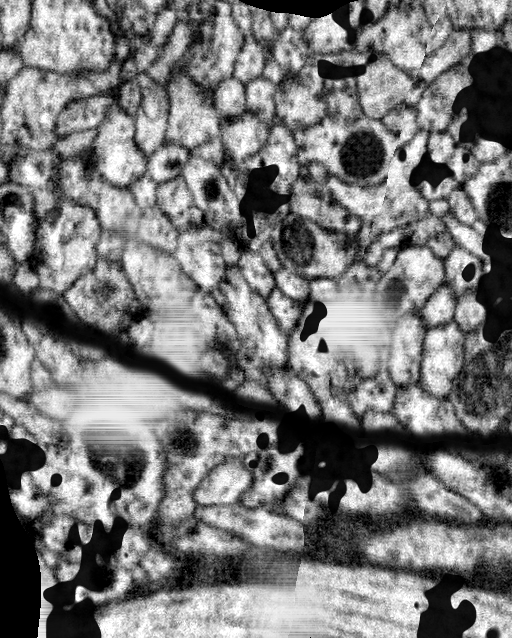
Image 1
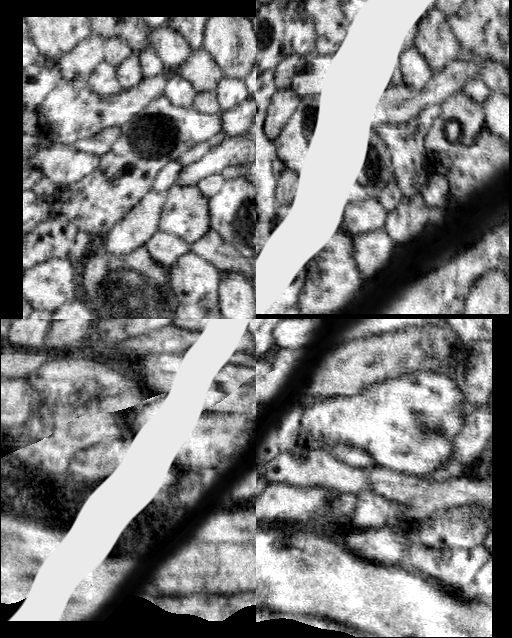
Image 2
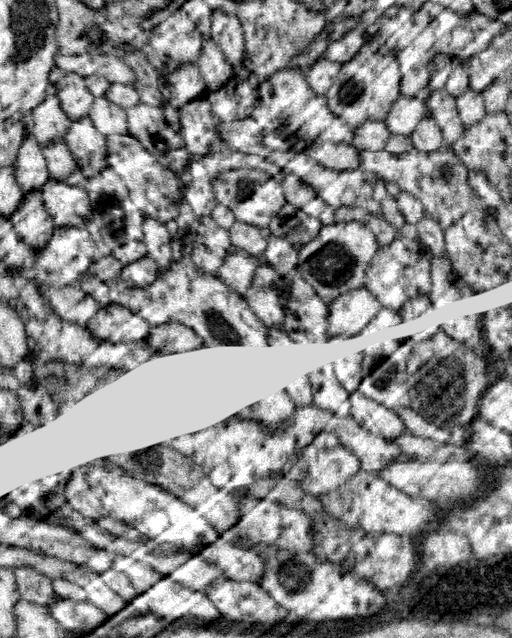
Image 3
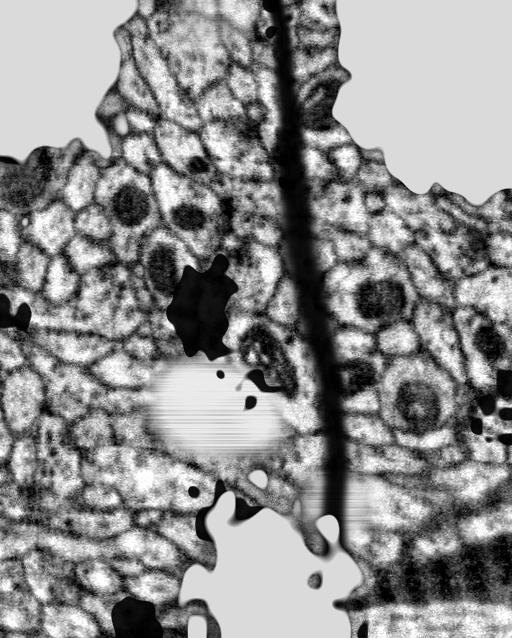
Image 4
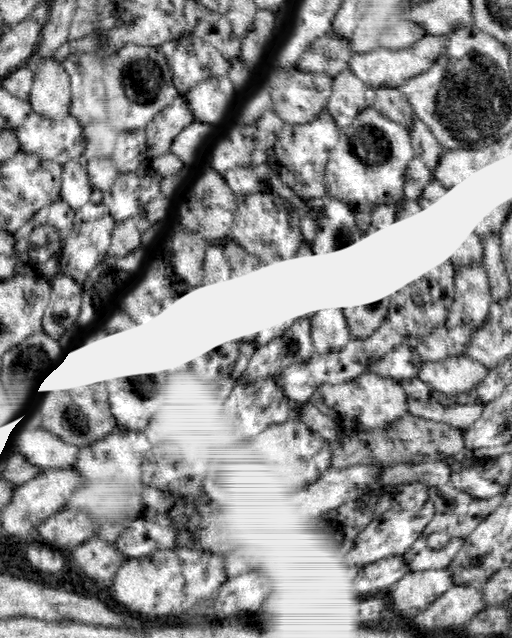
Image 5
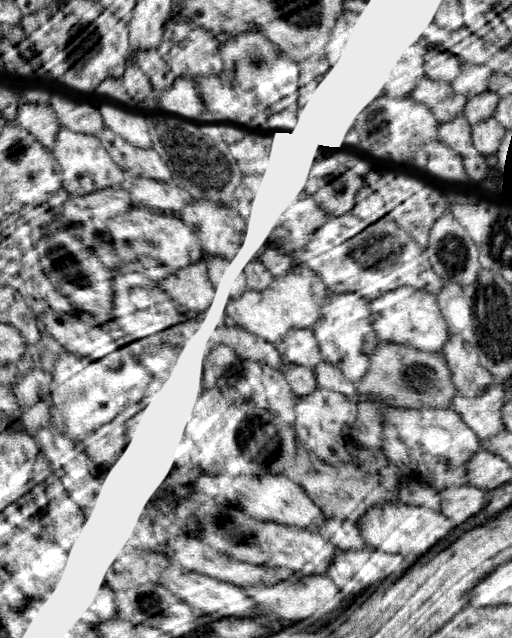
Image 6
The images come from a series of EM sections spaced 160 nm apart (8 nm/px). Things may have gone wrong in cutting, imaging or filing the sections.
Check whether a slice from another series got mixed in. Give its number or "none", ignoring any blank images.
none

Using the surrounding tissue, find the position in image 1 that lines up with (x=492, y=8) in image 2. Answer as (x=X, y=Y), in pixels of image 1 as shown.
(x=175, y=78)

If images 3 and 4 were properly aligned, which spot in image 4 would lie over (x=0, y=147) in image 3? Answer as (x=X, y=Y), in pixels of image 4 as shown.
(x=33, y=184)

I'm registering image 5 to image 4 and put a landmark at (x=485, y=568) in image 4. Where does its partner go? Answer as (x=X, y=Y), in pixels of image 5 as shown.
(x=22, y=579)

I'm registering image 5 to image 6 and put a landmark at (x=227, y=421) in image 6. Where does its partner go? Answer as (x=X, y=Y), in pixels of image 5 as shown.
(x=280, y=453)

